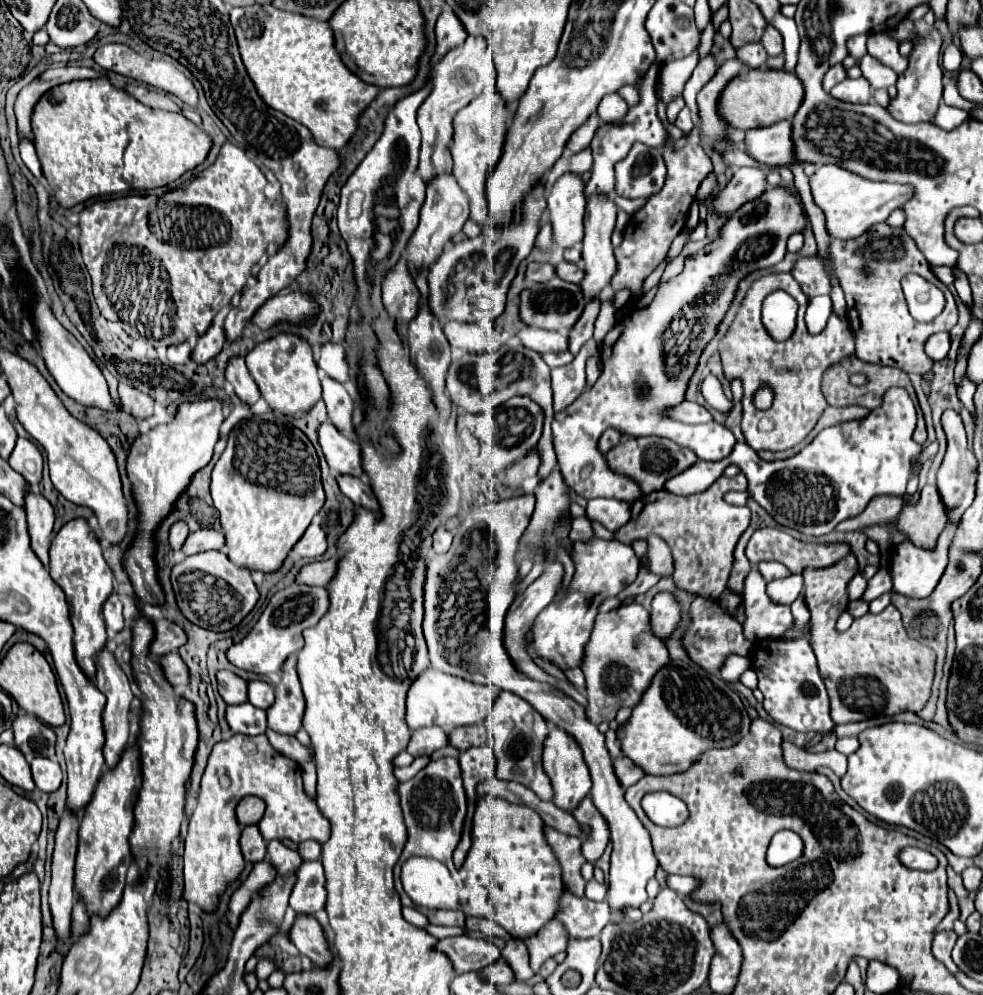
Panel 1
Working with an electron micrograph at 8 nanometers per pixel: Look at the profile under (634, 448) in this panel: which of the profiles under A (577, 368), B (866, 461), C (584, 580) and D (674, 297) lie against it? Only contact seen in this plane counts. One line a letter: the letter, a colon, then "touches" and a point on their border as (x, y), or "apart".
A: apart
B: touches (679, 472)
C: apart
D: touches (666, 438)

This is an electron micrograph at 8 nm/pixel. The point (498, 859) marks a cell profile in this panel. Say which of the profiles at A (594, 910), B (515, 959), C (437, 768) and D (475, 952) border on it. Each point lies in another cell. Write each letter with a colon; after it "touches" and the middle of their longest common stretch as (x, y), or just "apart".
A: touches (556, 902)
B: touches (517, 938)
C: touches (454, 851)
D: apart

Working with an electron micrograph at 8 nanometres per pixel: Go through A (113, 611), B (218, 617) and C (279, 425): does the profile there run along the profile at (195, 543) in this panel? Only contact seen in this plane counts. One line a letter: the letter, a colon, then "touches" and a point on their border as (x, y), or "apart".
A: apart
B: touches (202, 551)
C: touches (224, 538)

